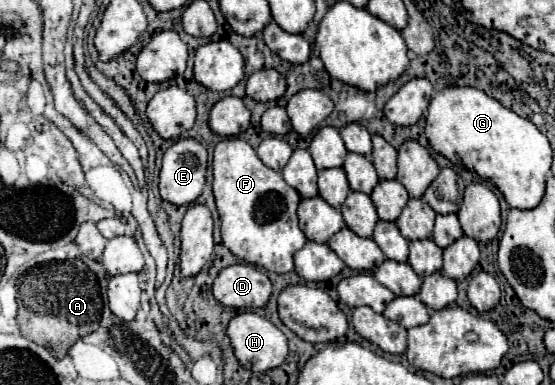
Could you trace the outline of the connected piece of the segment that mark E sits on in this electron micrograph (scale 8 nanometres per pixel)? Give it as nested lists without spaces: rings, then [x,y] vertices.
[[[182,138],[174,142],[164,152],[164,158],[162,158],[160,182],[158,182],[162,200],[176,206],[188,206],[190,202],[194,202],[206,184],[206,164],[208,164],[208,154],[200,142],[196,142],[194,138]]]

